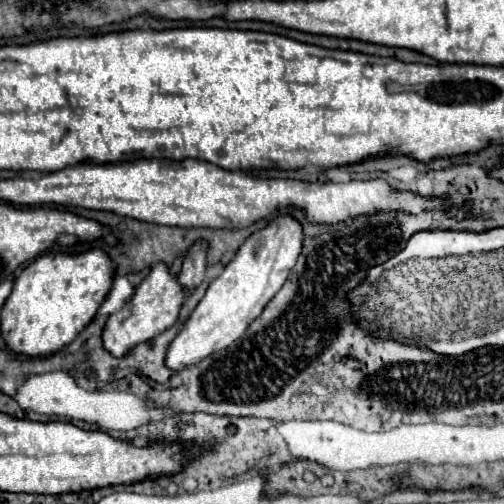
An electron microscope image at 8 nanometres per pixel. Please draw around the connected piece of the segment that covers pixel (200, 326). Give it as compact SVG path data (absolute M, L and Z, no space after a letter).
M288 213L276 215L264 229L254 231L236 251L234 259L210 283L206 295L188 317L184 329L172 341L166 365L178 371L186 365L202 361L204 357L208 357L208 353L216 349L232 345L232 341L236 341L252 323L252 317L258 317L260 309L264 309L264 305L274 297L280 285L284 285L290 269L300 257L302 243L302 223Z

